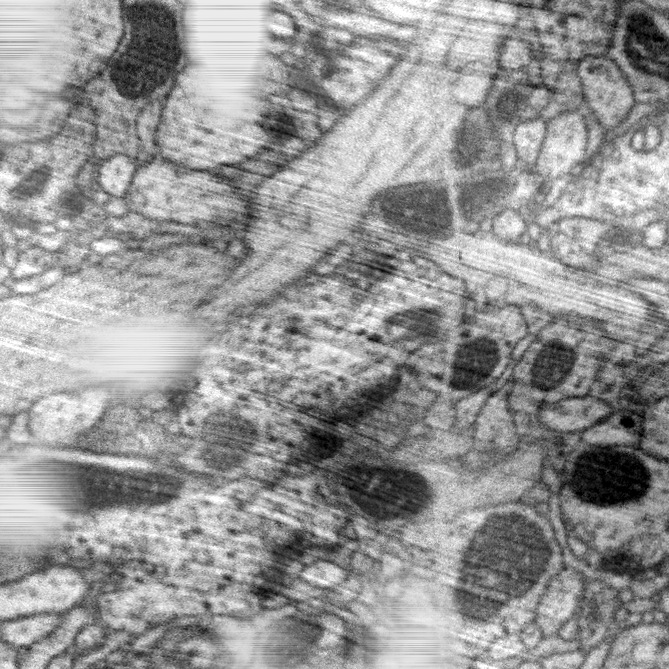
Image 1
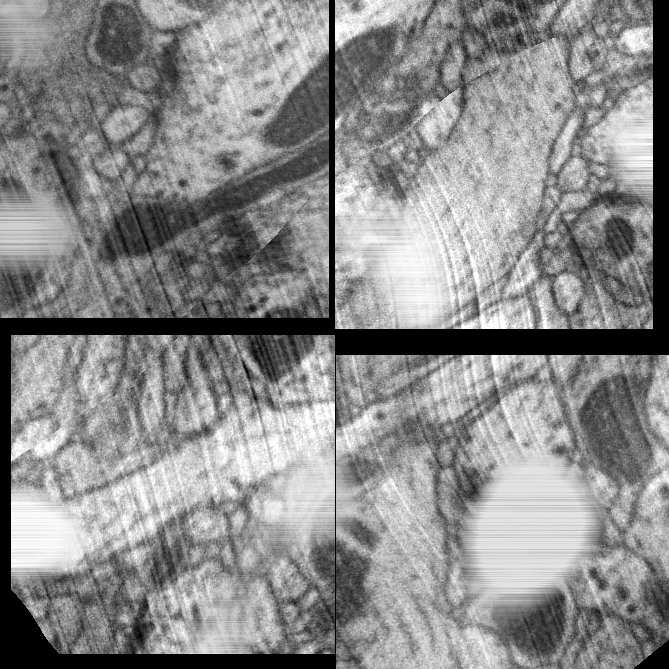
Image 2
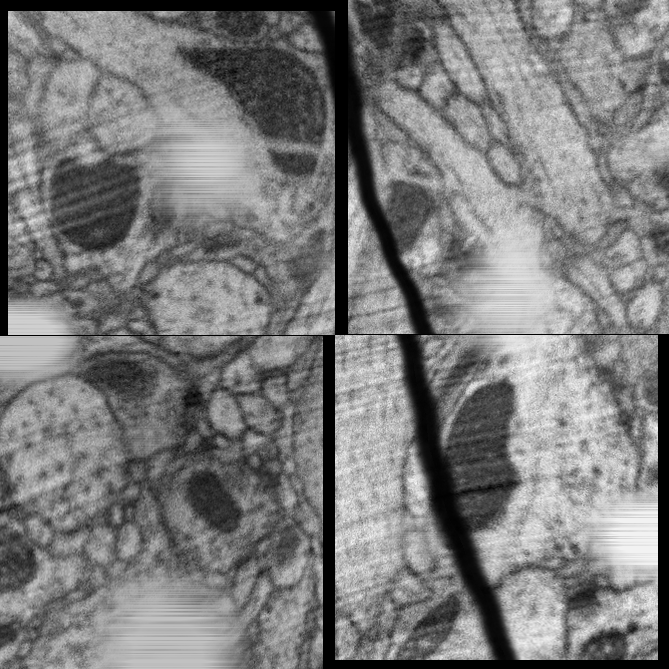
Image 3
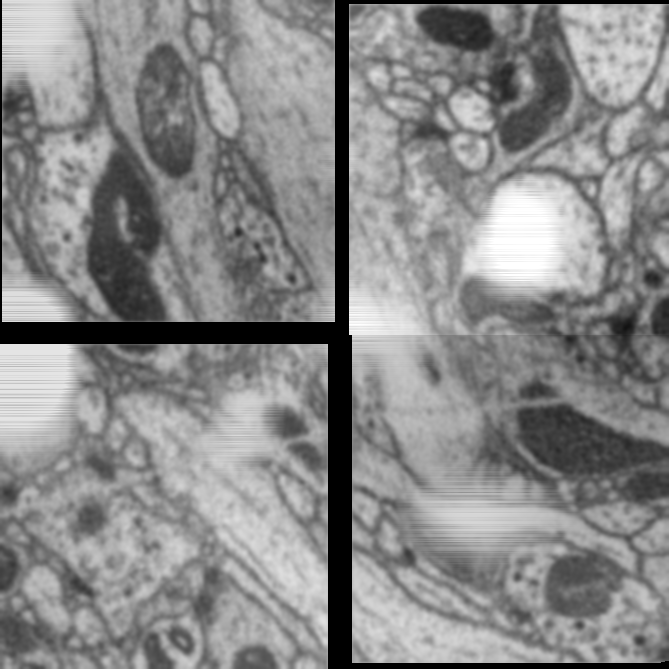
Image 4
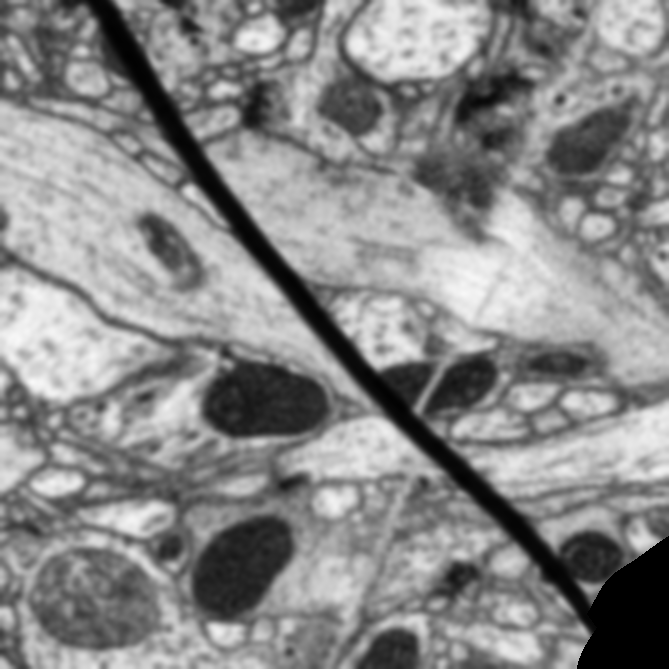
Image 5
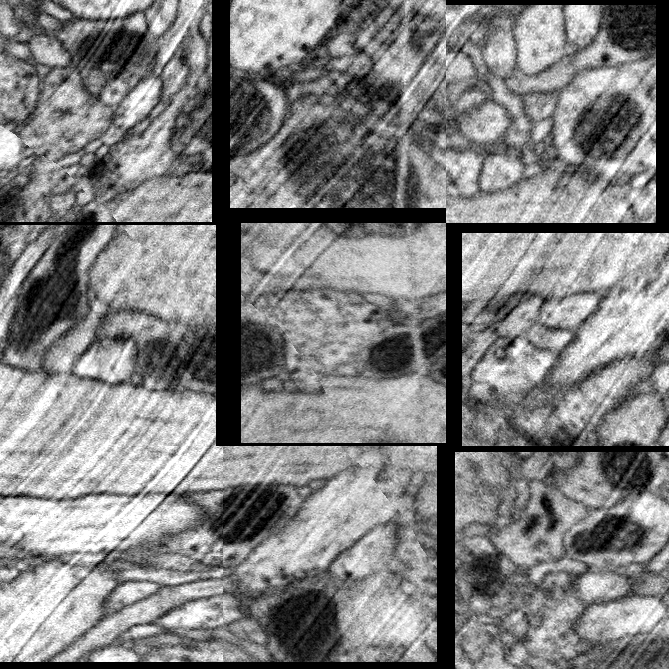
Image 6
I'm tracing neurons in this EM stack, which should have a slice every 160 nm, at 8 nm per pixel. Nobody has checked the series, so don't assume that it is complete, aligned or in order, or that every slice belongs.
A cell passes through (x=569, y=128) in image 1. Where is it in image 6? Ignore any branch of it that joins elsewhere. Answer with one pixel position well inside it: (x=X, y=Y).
(x=541, y=31)

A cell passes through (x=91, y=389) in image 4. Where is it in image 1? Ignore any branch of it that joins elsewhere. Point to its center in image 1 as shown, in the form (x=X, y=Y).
(x=323, y=574)

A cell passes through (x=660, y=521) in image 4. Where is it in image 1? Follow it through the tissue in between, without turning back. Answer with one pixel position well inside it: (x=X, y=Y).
(x=610, y=97)

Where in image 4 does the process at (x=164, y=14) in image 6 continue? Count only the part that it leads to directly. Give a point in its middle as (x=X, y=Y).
(x=629, y=128)

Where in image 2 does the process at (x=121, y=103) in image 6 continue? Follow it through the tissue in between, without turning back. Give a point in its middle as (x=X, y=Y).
(x=568, y=289)

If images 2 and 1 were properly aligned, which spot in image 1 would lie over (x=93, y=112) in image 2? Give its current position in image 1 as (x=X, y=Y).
(x=355, y=599)

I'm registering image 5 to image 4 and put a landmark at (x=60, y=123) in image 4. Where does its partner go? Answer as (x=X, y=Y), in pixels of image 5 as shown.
(x=66, y=374)

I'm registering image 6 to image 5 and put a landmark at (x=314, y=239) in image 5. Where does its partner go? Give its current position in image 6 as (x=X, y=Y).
(x=190, y=255)

